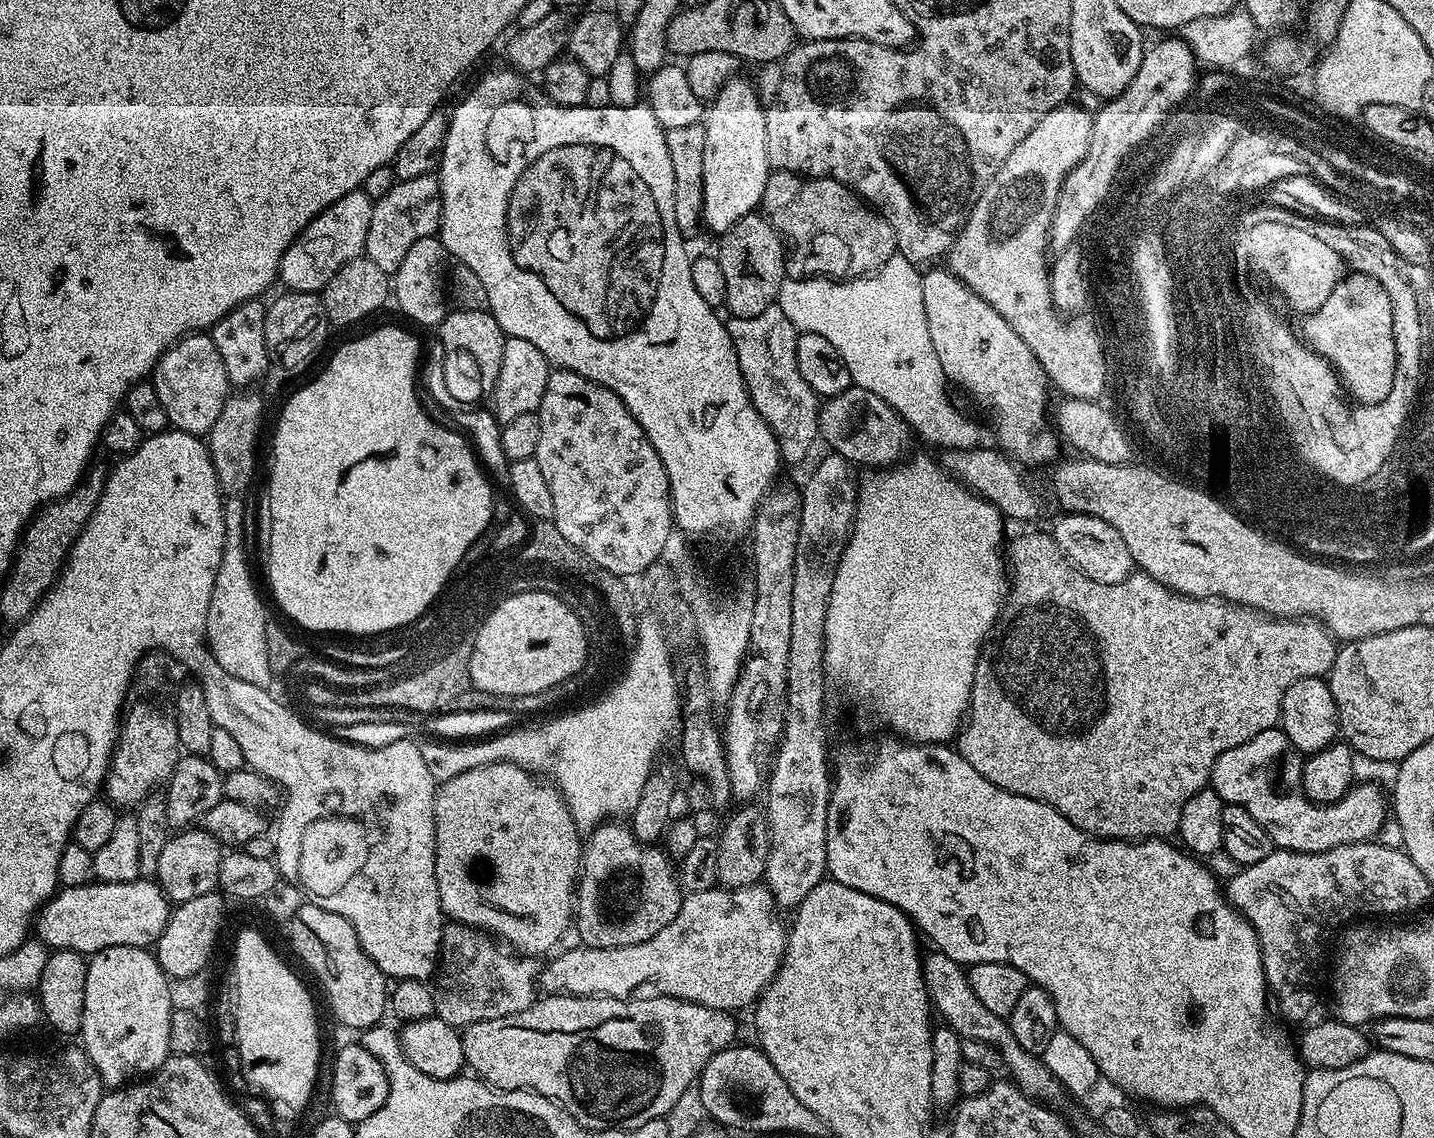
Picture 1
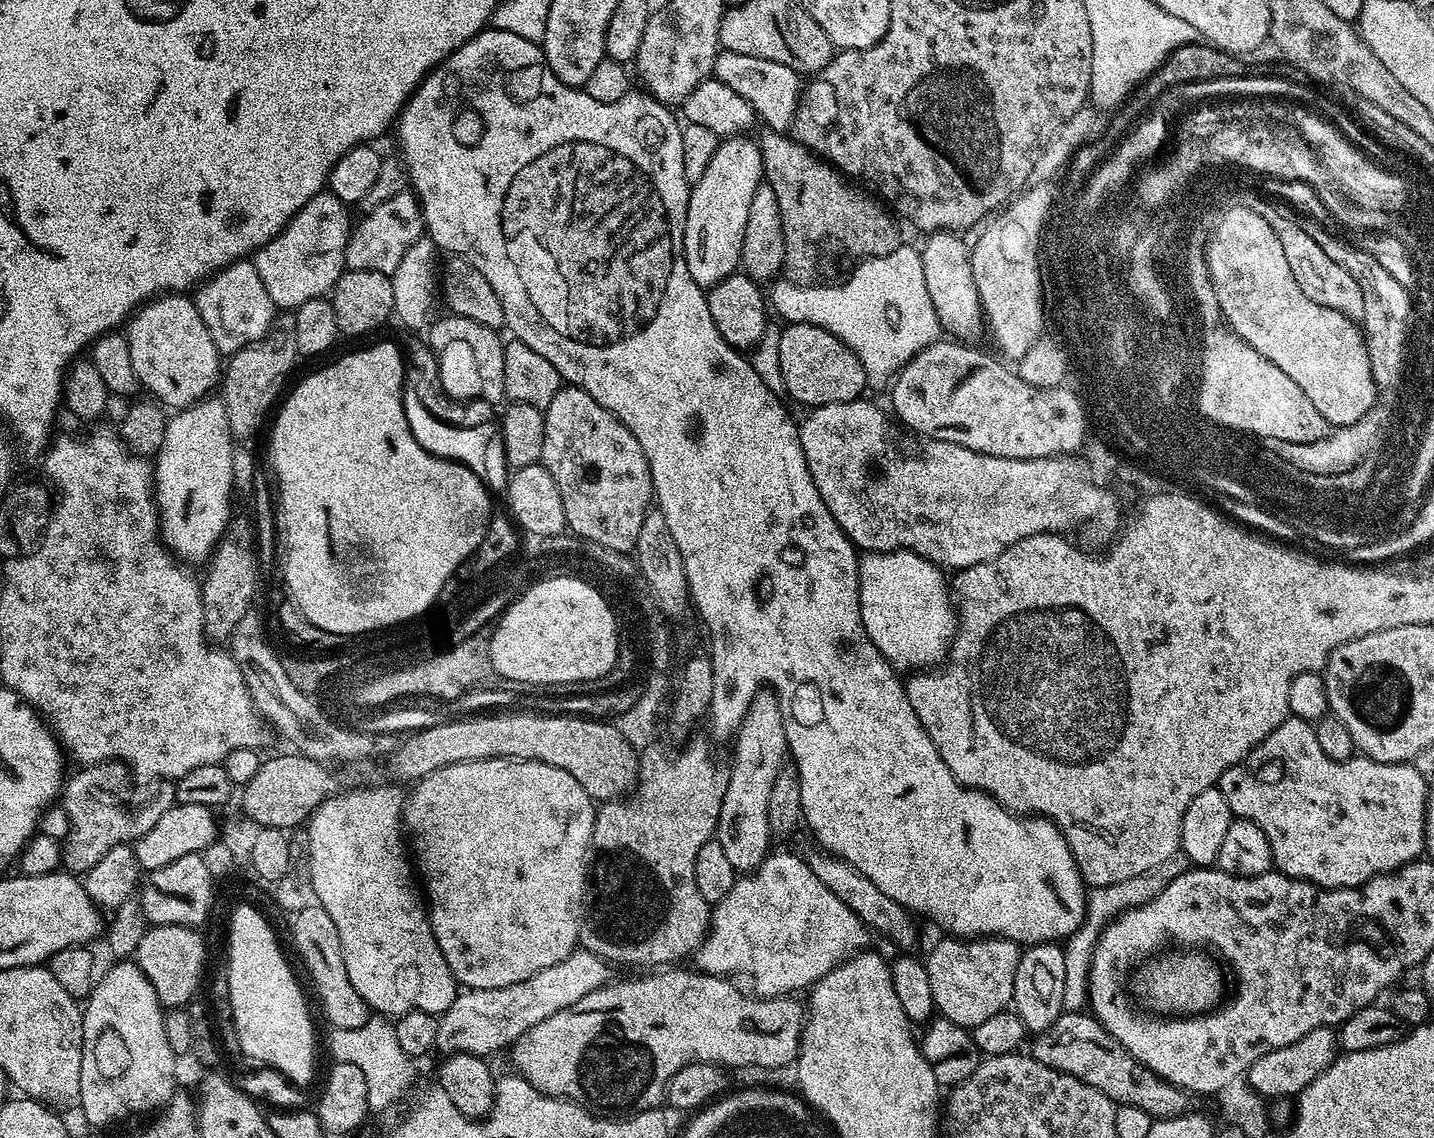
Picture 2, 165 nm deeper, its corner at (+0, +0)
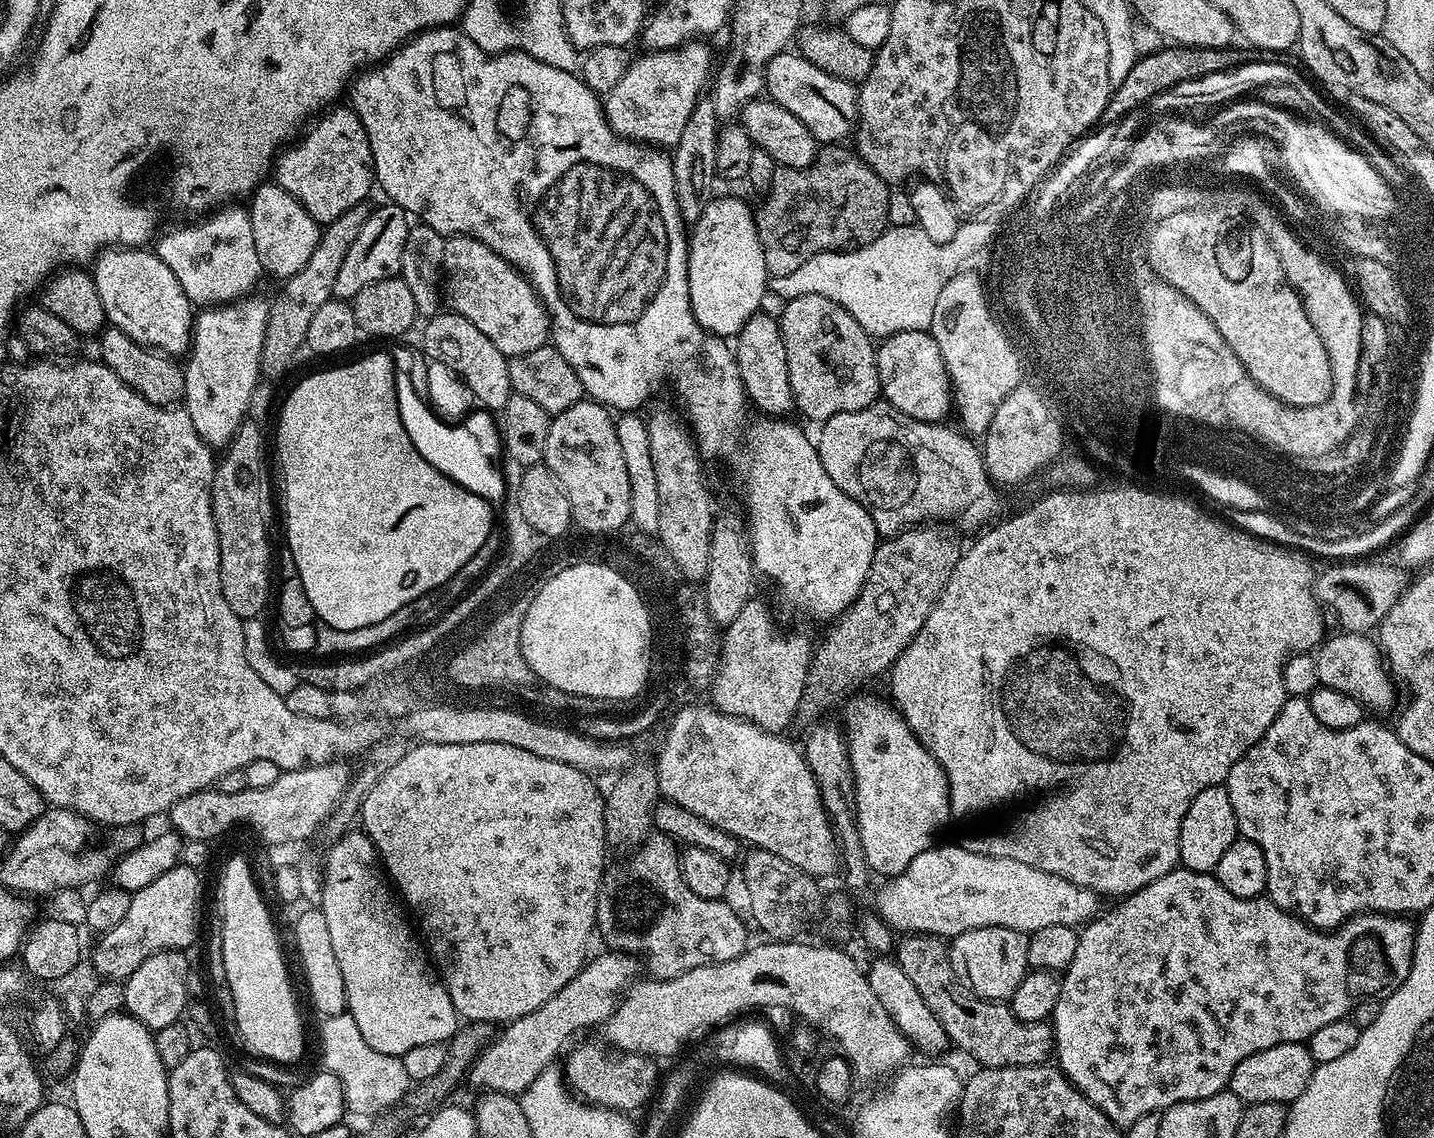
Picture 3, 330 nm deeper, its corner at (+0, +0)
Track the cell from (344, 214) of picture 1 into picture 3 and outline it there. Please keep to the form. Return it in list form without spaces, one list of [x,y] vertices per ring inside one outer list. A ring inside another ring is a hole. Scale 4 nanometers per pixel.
[[[262,182],[256,188],[249,199],[248,209],[261,269],[278,280],[288,279],[310,260],[320,240],[321,225],[310,218],[309,212],[292,195],[274,182]]]

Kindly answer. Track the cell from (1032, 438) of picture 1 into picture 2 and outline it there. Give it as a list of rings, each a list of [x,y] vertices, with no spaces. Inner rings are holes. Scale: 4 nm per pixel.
[[[947,230],[931,233],[923,241],[919,249],[922,258],[922,274],[926,274],[926,290],[930,290],[930,300],[934,302],[934,310],[937,318],[940,319],[940,327],[949,337],[955,338],[960,342],[972,342],[976,335],[986,328],[984,312],[980,308],[978,290],[974,286],[974,274],[972,273],[973,261],[968,260],[968,248],[960,241],[961,237],[955,232]]]

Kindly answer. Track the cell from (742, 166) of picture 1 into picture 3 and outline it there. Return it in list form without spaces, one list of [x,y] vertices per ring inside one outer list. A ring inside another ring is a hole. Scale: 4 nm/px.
[[[720,196],[717,200],[709,199],[702,214],[690,228],[688,289],[694,318],[714,336],[735,338],[742,330],[742,326],[761,311],[760,303],[764,300],[764,292],[766,296],[769,288],[770,273],[766,266],[766,258],[762,254],[753,209],[748,209],[742,201],[735,200],[732,196]]]

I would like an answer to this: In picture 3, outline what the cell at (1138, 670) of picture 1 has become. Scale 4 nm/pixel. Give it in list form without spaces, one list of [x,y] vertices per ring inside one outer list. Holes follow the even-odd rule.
[[[1096,488],[1091,490],[1068,490],[1072,492],[1052,492],[1041,500],[1036,500],[1025,512],[1012,516],[1009,520],[1001,519],[993,523],[987,530],[981,531],[980,536],[972,545],[965,547],[960,553],[960,561],[954,566],[949,581],[941,591],[940,596],[934,602],[929,616],[918,630],[917,636],[902,650],[900,657],[892,664],[890,677],[892,676],[891,703],[897,712],[903,716],[910,730],[930,750],[930,754],[944,768],[948,779],[948,803],[950,816],[960,827],[959,843],[966,850],[986,854],[987,856],[1001,856],[1002,858],[1014,858],[1014,862],[1026,862],[1026,866],[1034,866],[1038,870],[1046,870],[1050,874],[1058,874],[1066,878],[1072,884],[1088,888],[1091,892],[1101,897],[1116,896],[1123,898],[1132,893],[1150,886],[1158,878],[1172,872],[1180,864],[1180,851],[1178,850],[1178,838],[1182,830],[1182,818],[1186,818],[1186,810],[1190,810],[1190,802],[1215,784],[1224,784],[1227,781],[1230,770],[1247,754],[1250,746],[1254,746],[1270,730],[1274,718],[1282,710],[1285,700],[1289,699],[1288,692],[1282,682],[1282,670],[1291,656],[1297,656],[1300,652],[1311,653],[1320,647],[1325,639],[1324,620],[1322,611],[1314,591],[1314,571],[1308,565],[1309,557],[1288,548],[1280,548],[1279,543],[1265,538],[1260,534],[1240,528],[1231,528],[1212,516],[1207,516],[1196,504],[1188,500],[1178,500],[1176,497],[1164,497],[1160,492],[1147,492],[1144,488]]]

